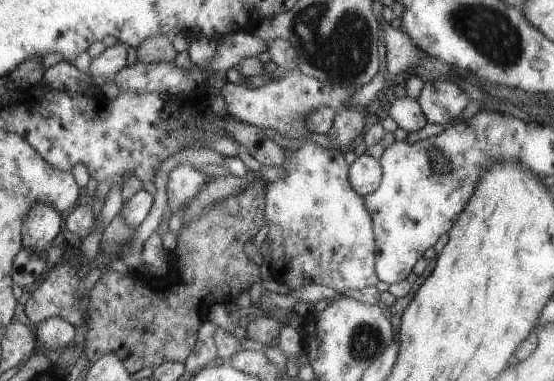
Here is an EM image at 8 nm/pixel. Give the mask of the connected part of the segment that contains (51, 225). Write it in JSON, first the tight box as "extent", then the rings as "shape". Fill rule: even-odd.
{"extent":[20,204,63,252],"shape":[[[34,204],[22,220],[20,246],[30,252],[46,252],[58,232],[63,230],[60,224],[60,212],[48,204]]]}

